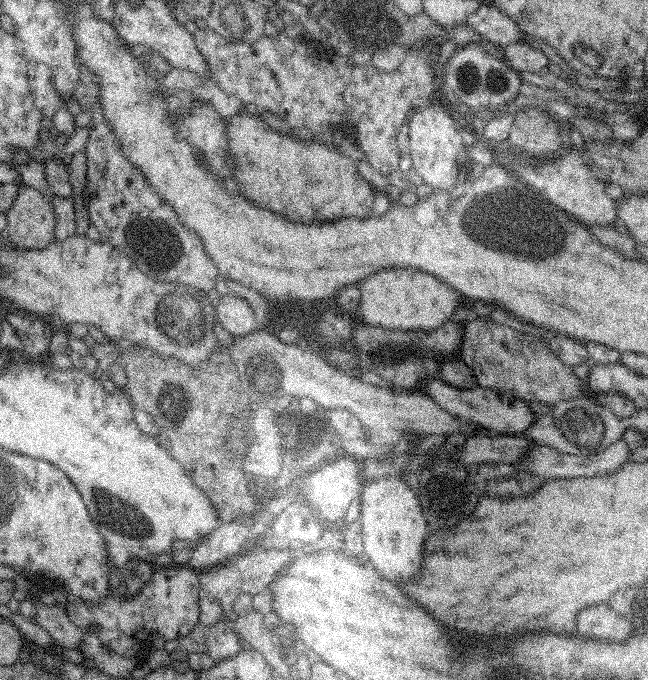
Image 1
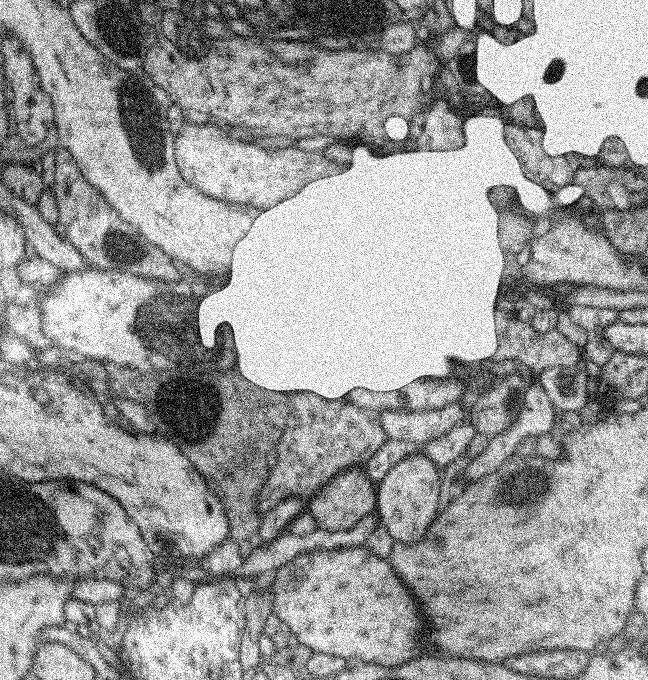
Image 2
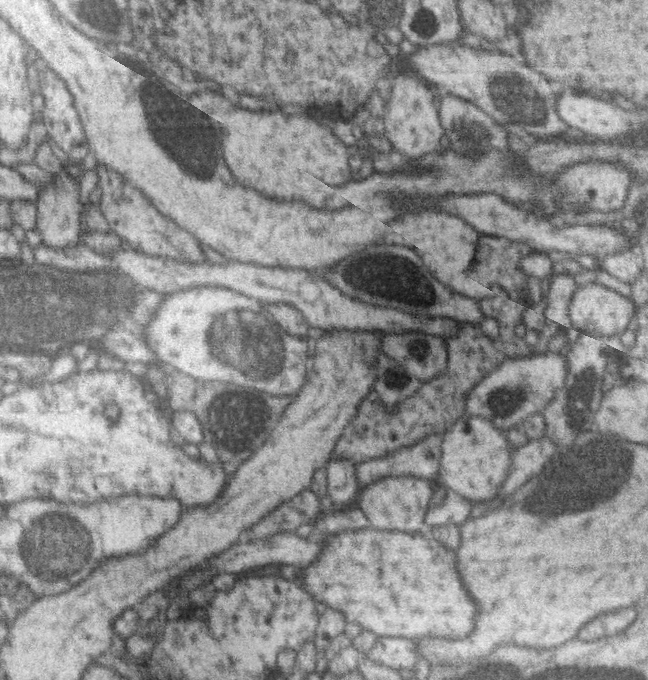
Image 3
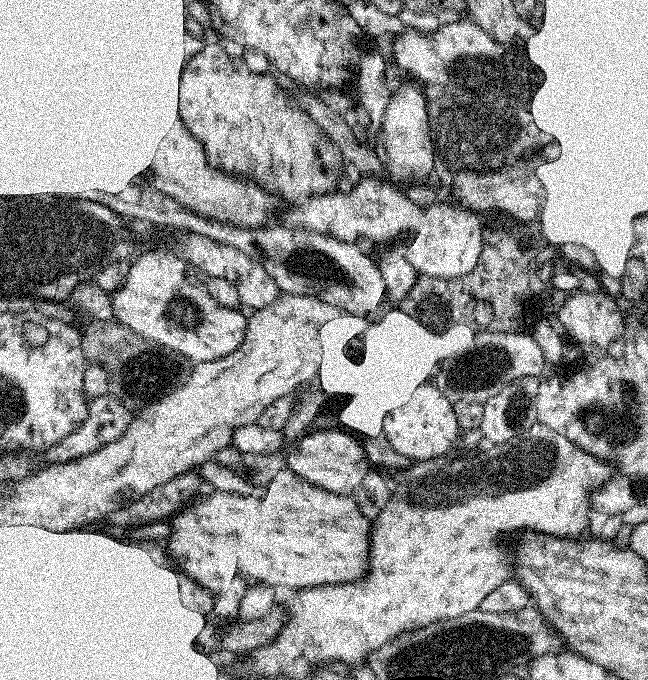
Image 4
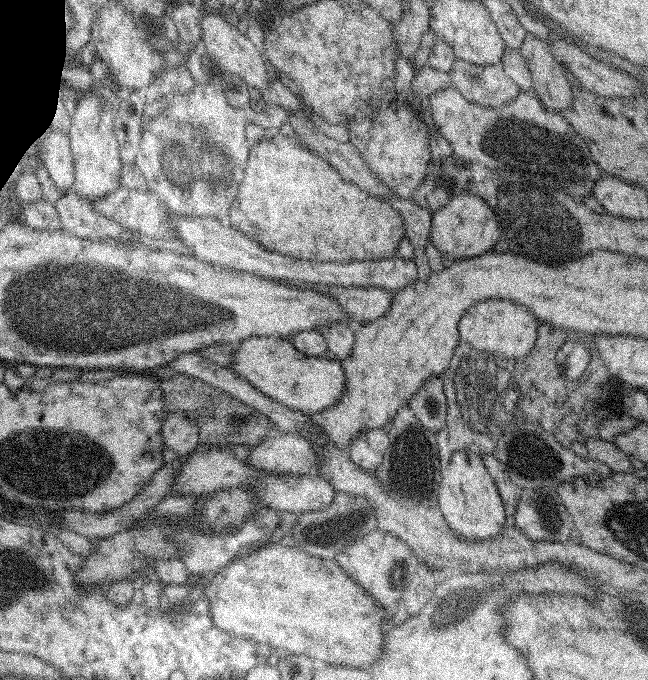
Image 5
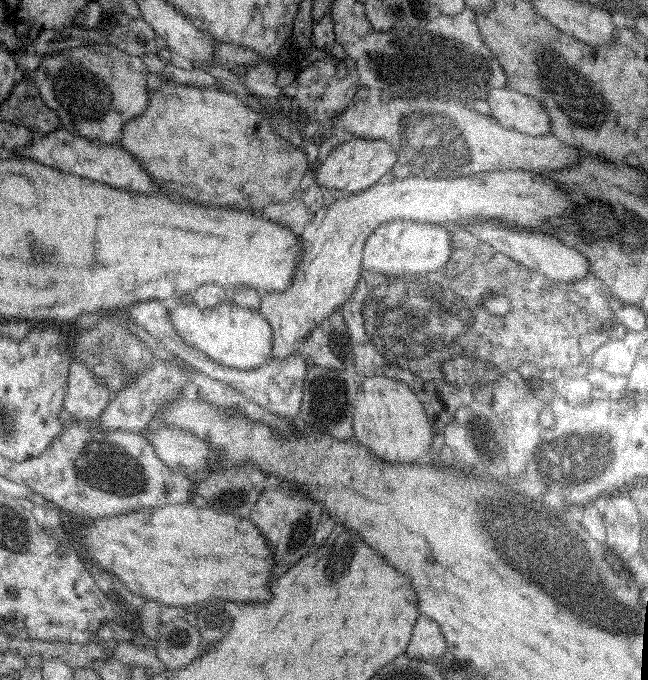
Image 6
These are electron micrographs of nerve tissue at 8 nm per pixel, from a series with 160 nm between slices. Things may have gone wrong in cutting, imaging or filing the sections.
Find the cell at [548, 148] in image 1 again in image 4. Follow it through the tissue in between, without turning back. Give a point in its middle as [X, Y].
[491, 5]

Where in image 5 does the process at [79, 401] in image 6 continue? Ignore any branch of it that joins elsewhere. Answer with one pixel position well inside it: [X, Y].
[180, 433]

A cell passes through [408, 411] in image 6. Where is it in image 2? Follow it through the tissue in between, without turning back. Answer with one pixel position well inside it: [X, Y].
[407, 496]

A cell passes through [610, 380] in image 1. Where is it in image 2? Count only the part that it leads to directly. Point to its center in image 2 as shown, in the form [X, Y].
[647, 340]

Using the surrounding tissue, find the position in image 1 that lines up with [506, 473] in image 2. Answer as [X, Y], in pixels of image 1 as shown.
[497, 503]

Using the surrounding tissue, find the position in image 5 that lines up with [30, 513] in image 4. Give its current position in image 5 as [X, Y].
[117, 571]

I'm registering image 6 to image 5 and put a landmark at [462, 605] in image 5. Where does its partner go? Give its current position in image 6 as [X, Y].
[373, 529]

